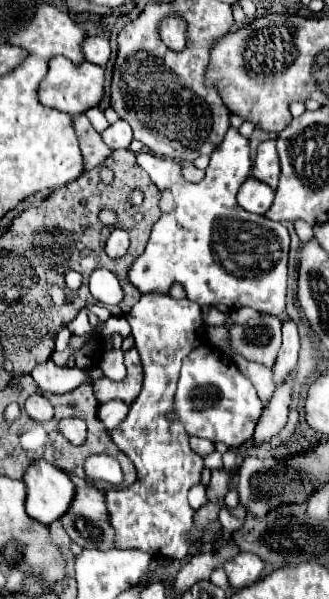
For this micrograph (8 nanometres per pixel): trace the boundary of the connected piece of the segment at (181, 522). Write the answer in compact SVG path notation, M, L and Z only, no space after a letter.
M148 293L132 307L126 315L132 335L136 339L136 349L144 365L144 383L136 401L130 405L126 419L110 431L112 443L132 459L138 469L138 481L128 489L110 489L106 491L106 507L110 515L110 525L114 529L114 547L116 549L140 549L152 557L172 557L182 559L188 553L188 543L184 533L192 527L194 509L186 501L188 489L200 481L200 471L204 467L202 457L194 453L188 445L188 433L180 423L166 419L166 411L172 409L172 399L176 391L176 381L180 375L180 365L184 357L202 343L202 333L206 329L202 319L202 309L190 299L172 299L168 293Z

